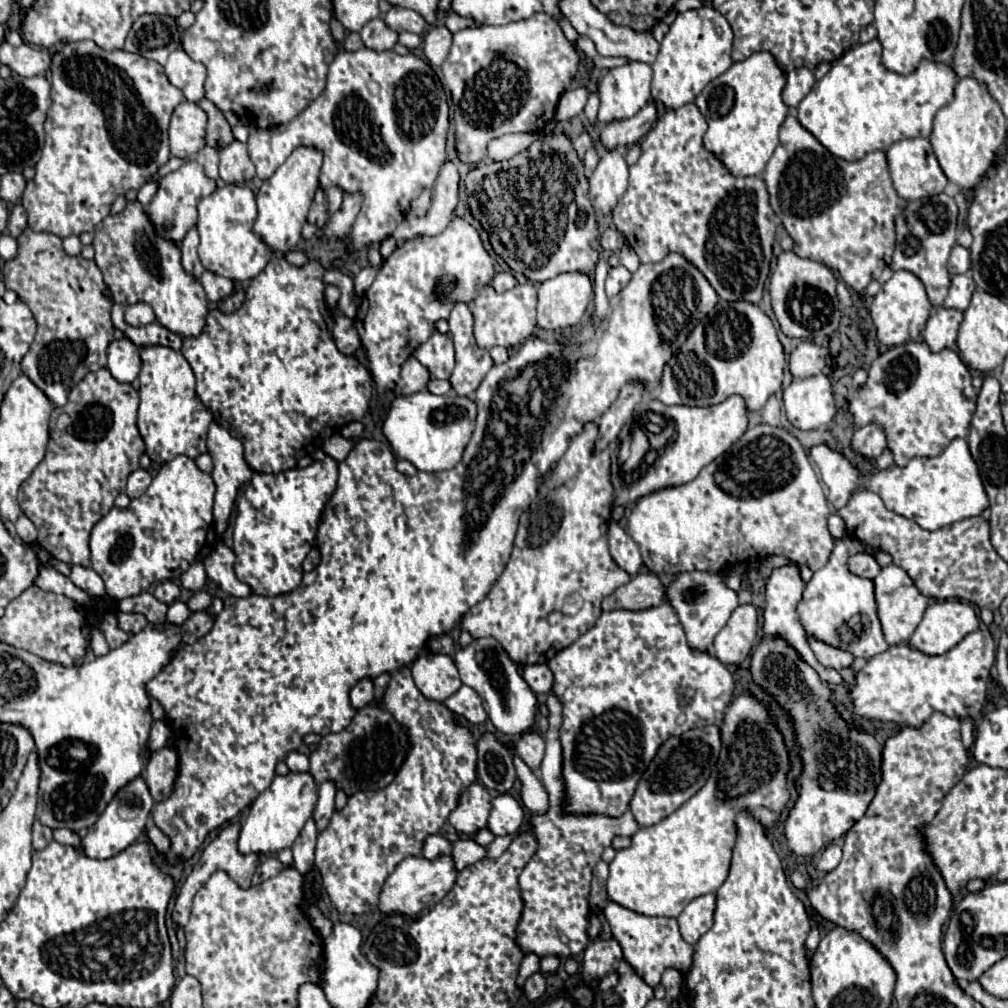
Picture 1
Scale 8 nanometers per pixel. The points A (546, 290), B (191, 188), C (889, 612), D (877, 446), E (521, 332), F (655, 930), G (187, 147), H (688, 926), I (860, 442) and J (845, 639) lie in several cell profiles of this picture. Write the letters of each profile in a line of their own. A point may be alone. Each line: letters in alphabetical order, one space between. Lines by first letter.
A
B
C
D I
E
F
G
H
J

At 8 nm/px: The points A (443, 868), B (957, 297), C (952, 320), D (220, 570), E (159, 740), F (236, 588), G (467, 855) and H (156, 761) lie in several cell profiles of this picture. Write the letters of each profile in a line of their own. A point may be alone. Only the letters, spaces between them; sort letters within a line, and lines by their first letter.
A
B
C
D F
E
G
H

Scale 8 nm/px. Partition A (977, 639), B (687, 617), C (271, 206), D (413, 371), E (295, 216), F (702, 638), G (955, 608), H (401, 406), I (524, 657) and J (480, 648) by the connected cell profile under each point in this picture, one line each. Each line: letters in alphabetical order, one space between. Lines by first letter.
A
B F
C E
D
G
H
I
J

